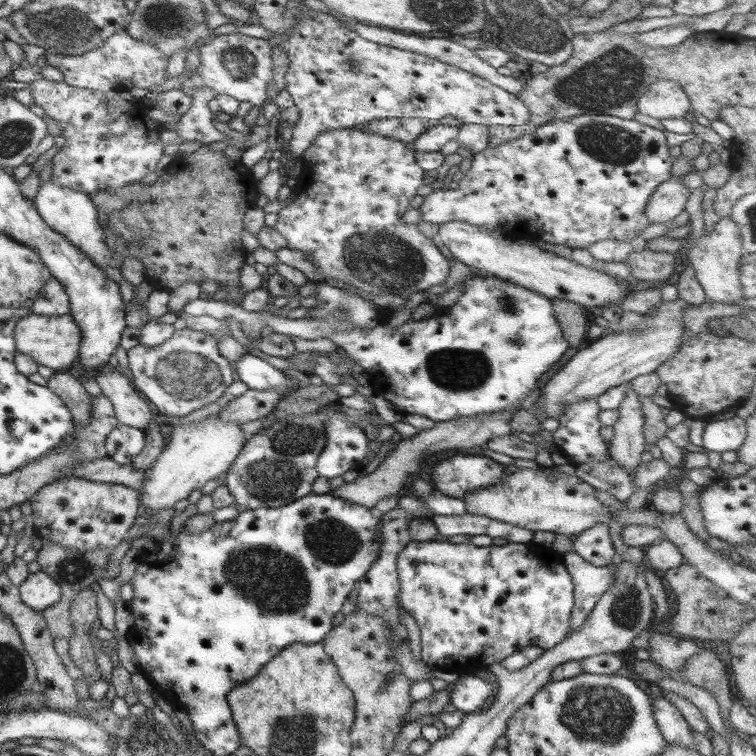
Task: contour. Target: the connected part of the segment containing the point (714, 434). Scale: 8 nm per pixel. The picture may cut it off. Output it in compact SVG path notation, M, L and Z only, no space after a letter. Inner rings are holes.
M737 415L725 420L705 423L701 432L701 446L709 452L737 450L746 435L744 420Z

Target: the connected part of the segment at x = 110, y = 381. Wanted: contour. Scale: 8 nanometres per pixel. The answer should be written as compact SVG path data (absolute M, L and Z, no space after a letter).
M117 368L110 372L98 370L94 380L113 407L117 422L144 431L147 424L157 416L149 402L132 388L126 374L121 375Z

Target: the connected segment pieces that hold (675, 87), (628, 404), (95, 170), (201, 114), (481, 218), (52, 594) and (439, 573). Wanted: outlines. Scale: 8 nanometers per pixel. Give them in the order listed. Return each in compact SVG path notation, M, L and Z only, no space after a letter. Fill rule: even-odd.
M658 79L650 83L637 100L636 111L659 121L665 118L683 118L690 103L679 83Z
M626 390L625 397L616 408L619 419L613 423L613 436L608 440L610 458L627 471L631 484L635 469L641 464L640 454L646 449L642 434L643 415L637 396L633 390Z
M40 76L28 83L28 92L34 105L43 109L45 116L55 120L65 139L64 146L51 158L50 182L89 196L97 191L117 190L141 182L146 174L155 171L164 148L159 138L163 128L149 116L145 116L145 106L140 101L131 104L123 100L116 91L81 90L63 81L48 81Z
M203 85L203 87L193 87L191 94L190 108L175 122L174 132L182 141L193 141L201 145L224 141L227 137L212 126L211 112L207 107L207 102L215 96L214 90Z
M583 114L581 116L573 116L572 118L563 118L562 120L553 118L546 124L542 123L532 128L532 132L525 134L522 138L502 143L500 146L486 147L483 151L475 153L471 158L471 168L464 172L464 176L458 182L459 187L454 190L448 188L435 189L426 196L423 196L422 203L418 208L420 220L438 225L453 221L465 222L465 224L478 226L478 228L484 230L494 230L494 232L511 240L540 241L541 243L548 243L553 246L561 245L571 249L586 249L589 244L600 242L601 240L629 242L651 223L647 220L647 216L645 216L647 199L651 197L651 194L655 191L655 187L661 185L661 182L671 177L672 161L673 159L669 155L665 136L663 136L662 132L649 126L638 124L633 119L619 119L611 114Z
M42 571L27 575L18 587L18 592L23 604L39 612L54 606L61 597L59 586Z
M409 541L396 558L396 574L398 576L398 593L397 601L399 607L410 617L415 619L421 637L421 660L428 666L437 668L442 671L452 672L458 663L463 668L486 668L491 664L499 663L514 652L522 651L529 646L537 646L543 651L549 650L562 642L571 627L569 623L570 613L573 609L573 584L569 574L563 566L562 556L554 552L550 547L527 542L506 541L505 545L489 545L477 547L472 543L449 543L439 541Z

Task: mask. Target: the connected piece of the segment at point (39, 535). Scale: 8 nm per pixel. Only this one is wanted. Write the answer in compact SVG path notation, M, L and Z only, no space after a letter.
M59 478L29 498L33 534L38 542L51 542L75 550L114 548L135 524L139 491L120 484L89 482L85 478Z

